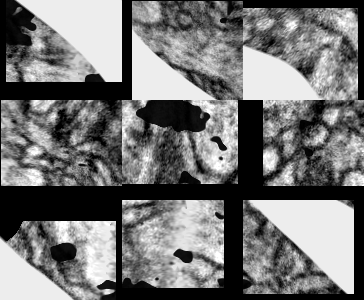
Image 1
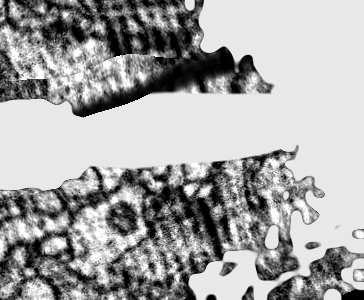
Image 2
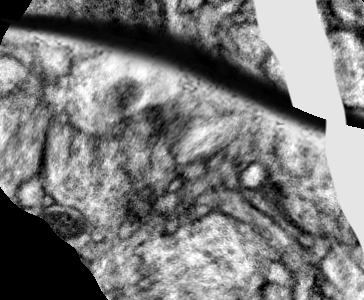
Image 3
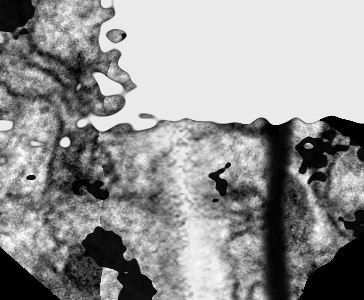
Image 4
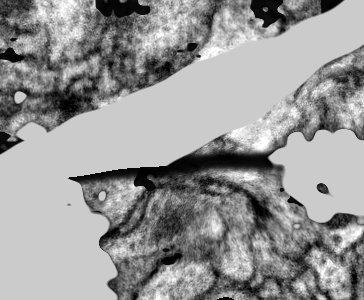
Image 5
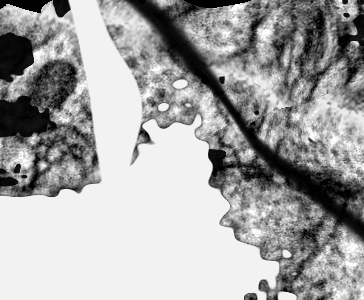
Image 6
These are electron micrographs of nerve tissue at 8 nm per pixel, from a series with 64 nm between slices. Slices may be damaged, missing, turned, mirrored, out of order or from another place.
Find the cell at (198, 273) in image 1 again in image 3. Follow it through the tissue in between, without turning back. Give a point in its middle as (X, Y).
(313, 256)

